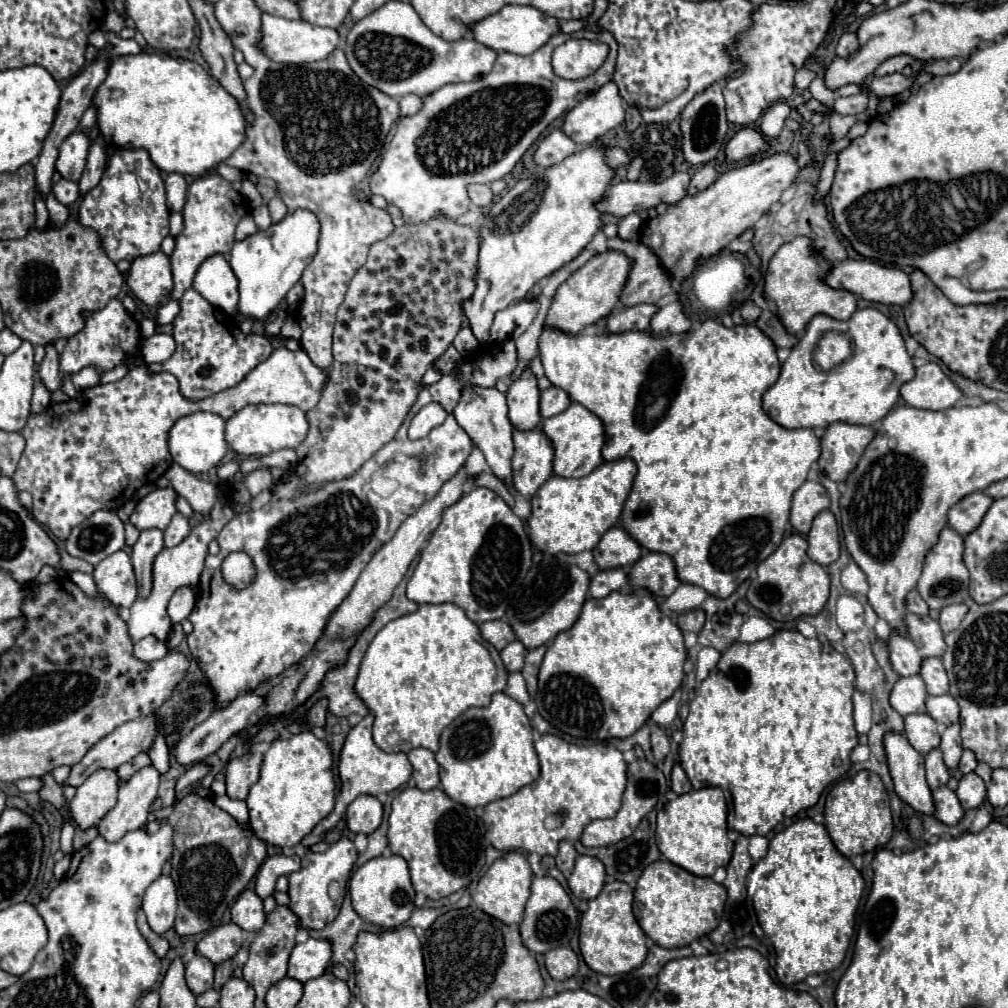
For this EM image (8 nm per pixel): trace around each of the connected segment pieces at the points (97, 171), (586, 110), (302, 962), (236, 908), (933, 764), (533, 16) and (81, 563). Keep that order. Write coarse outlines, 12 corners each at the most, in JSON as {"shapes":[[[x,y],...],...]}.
{"shapes":[[[102,137],[88,151],[86,169],[78,181],[86,195],[102,179],[106,151]],[[610,81],[570,109],[560,129],[584,147],[620,123]],[[330,943],[294,945],[288,977],[306,983],[320,977],[332,957]],[[246,889],[232,905],[232,923],[244,931],[264,925],[262,899]],[[932,749],[924,757],[930,789],[946,785],[950,775],[942,753]],[[506,5],[474,23],[484,47],[530,55],[558,21],[526,5]],[[64,549],[60,553],[60,569],[92,573],[94,565],[68,555]]]}

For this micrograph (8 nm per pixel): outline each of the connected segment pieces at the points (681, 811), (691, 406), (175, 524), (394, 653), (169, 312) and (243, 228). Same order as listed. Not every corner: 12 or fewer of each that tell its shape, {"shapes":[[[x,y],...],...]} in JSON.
{"shapes":[[[704,787],[658,813],[670,863],[712,877],[732,859],[724,793]],[[544,327],[632,459],[622,529],[726,599],[820,457],[762,411],[774,343]],[[176,513],[164,531],[164,545],[174,547],[190,533],[190,523]],[[452,603],[378,631],[356,691],[382,751],[436,753],[504,691]],[[178,301],[158,307],[156,323],[170,325],[180,311]],[[252,213],[242,217],[236,227],[236,239],[256,233]]]}

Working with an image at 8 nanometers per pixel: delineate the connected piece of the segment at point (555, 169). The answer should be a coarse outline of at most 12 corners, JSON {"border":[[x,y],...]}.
{"border":[[584,147],[518,181],[480,225],[476,291],[484,345],[496,311],[600,231],[612,179]]}

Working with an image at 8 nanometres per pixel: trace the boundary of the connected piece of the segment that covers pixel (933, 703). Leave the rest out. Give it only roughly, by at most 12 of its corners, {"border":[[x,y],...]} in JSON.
{"border":[[928,695],[926,713],[940,725],[958,721],[950,695]]}

